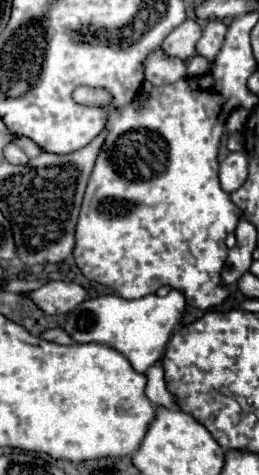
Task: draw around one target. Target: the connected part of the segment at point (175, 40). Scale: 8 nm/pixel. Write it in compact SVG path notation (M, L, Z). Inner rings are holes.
M184 20L178 28L174 28L166 36L162 50L170 58L180 58L188 62L196 54L196 44L200 36L202 36L202 28L194 20Z

